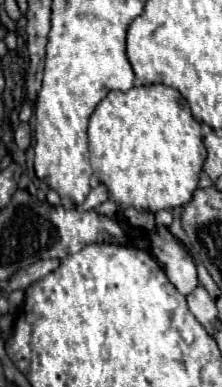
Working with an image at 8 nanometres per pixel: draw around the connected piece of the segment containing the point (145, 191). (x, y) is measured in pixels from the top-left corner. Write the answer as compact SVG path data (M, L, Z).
M140 85L130 91L110 91L94 109L87 129L90 147L90 165L98 179L106 185L112 201L122 207L134 207L138 211L162 211L184 207L192 201L198 187L200 171L206 159L206 147L202 143L200 123L192 117L186 99L166 85Z

